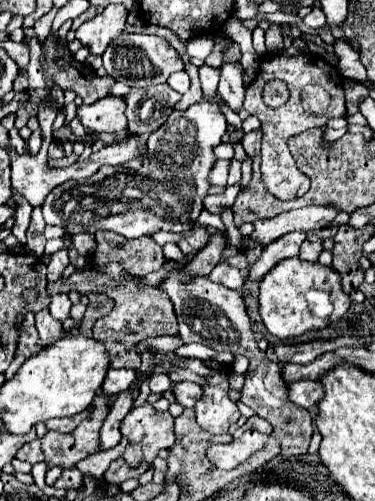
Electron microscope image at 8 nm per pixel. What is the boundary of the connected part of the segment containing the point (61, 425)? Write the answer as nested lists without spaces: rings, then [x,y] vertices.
[[[89,406],[89,410],[83,410],[81,414],[75,414],[73,418],[55,418],[55,420],[49,420],[49,422],[45,422],[45,424],[47,424],[49,430],[69,432],[69,430],[75,430],[75,426],[81,424],[81,420],[85,420],[87,414],[91,414],[91,406]]]

